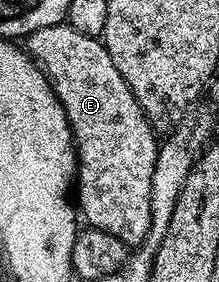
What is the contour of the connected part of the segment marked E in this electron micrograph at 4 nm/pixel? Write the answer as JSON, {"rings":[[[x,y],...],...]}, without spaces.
{"rings":[[[62,21],[24,36],[23,46],[48,75],[73,131],[73,142],[77,148],[75,203],[84,222],[86,219],[90,228],[111,233],[127,245],[141,243],[151,227],[151,177],[155,173],[159,146],[159,139],[153,136],[154,124],[139,101],[135,101],[135,93],[131,93],[127,81],[123,81],[123,73],[115,69],[115,61],[111,61],[100,38],[79,33],[79,29]]]}

